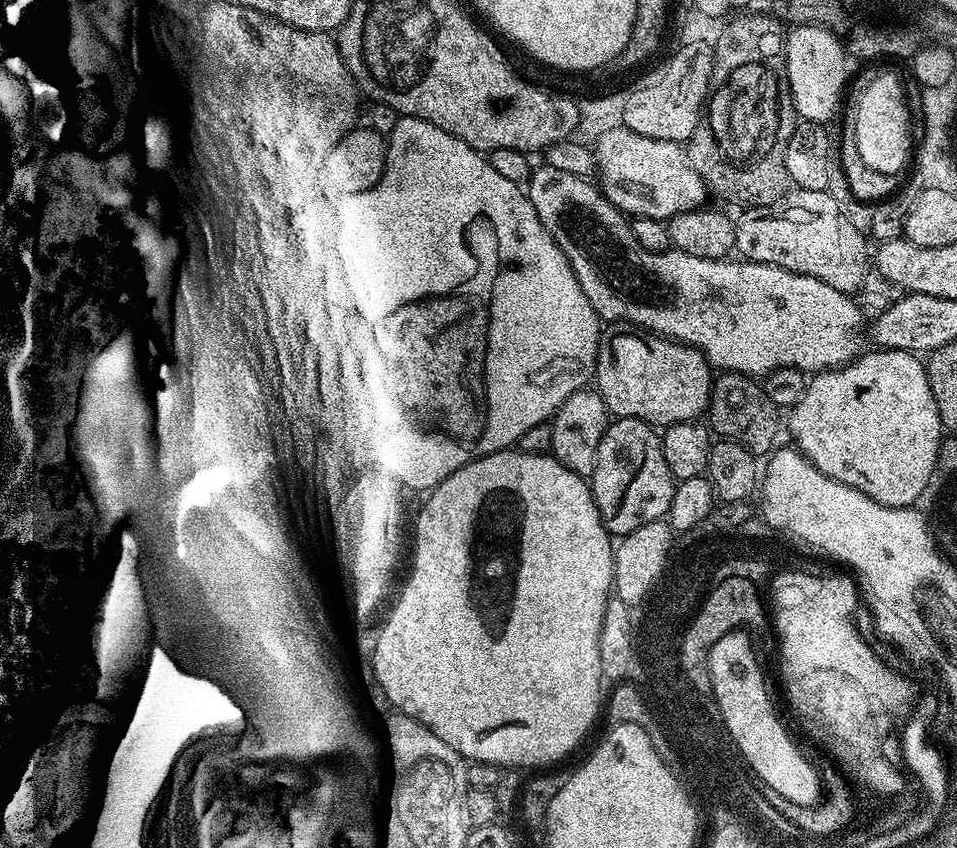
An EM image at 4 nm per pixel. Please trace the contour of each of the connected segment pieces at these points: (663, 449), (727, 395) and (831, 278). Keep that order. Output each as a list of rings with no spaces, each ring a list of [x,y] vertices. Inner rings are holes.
[[[637,420],[617,423],[598,473],[600,493],[621,537],[631,538],[659,524],[667,524],[678,510],[682,481],[670,466],[668,437],[654,426]]]
[[[725,371],[720,376],[720,385],[716,391],[714,421],[729,440],[737,440],[750,446],[758,454],[765,454],[782,440],[786,428],[785,413],[766,394],[763,383],[749,373]]]
[[[798,190],[782,206],[770,210],[752,210],[744,221],[739,221],[739,251],[749,261],[774,266],[775,269],[786,270],[787,273],[809,277],[831,289],[838,290],[845,298],[850,298],[857,305],[872,296],[872,256],[868,253],[865,233],[855,228],[847,213],[843,212],[838,202],[828,196],[827,192],[806,192]]]

